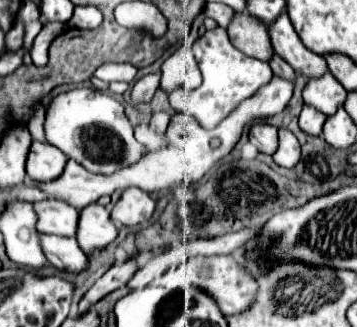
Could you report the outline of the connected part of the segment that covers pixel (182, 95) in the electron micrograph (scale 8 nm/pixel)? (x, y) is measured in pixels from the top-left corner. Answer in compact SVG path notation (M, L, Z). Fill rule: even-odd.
M213 28L213 30L207 30L203 36L199 36L193 44L193 56L203 74L203 84L195 90L171 90L171 94L167 96L169 96L169 104L177 112L189 114L203 128L217 126L241 100L255 94L273 76L267 62L261 62L257 58L251 58L239 52L229 42L225 28Z

